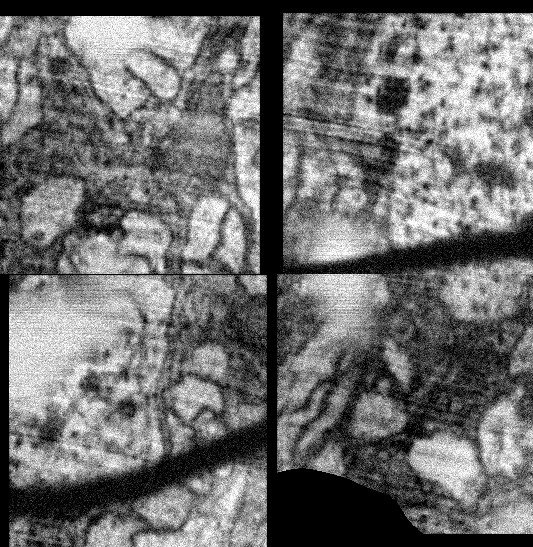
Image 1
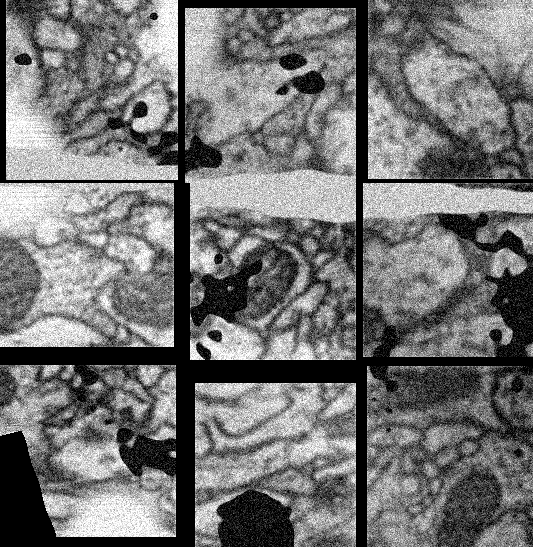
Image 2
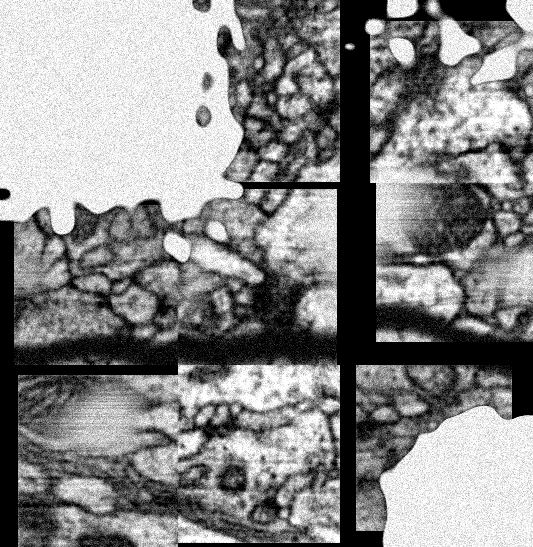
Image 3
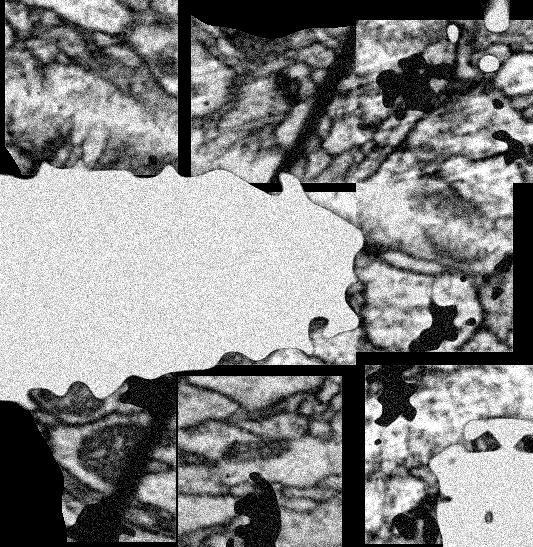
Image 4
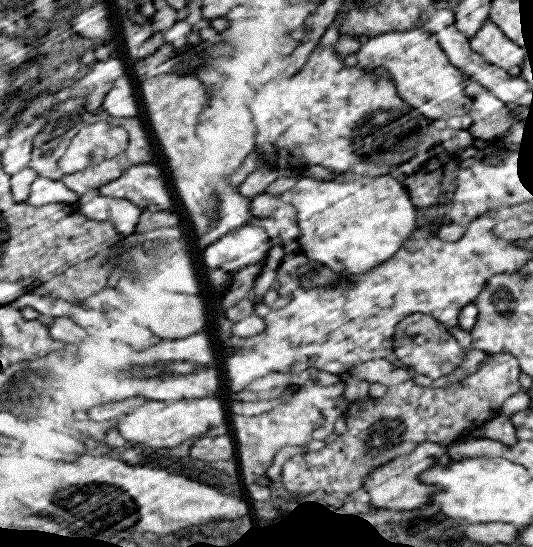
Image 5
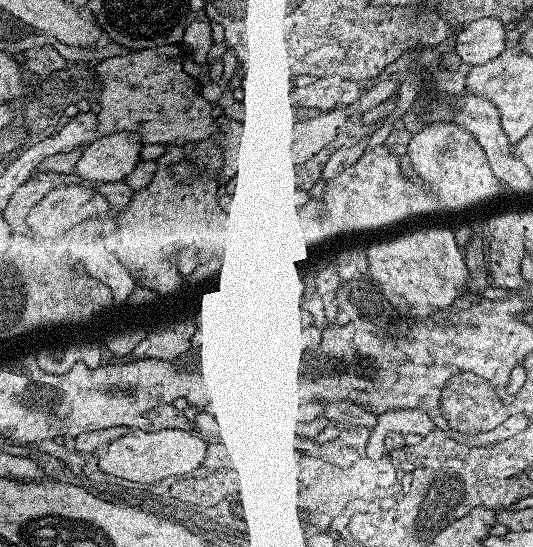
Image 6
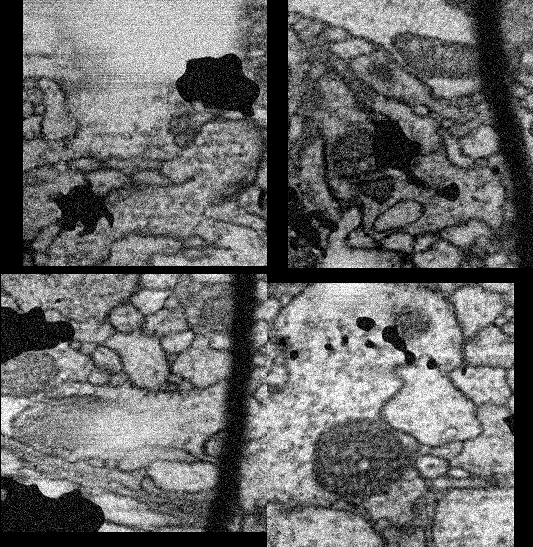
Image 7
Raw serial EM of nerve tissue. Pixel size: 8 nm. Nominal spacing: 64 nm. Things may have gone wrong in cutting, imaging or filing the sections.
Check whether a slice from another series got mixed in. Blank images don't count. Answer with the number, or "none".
1

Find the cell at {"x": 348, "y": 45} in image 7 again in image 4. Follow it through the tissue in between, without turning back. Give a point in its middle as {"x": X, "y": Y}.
{"x": 119, "y": 53}

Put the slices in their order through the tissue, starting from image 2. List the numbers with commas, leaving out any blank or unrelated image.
2, 6, 5, 4, 3, 7

